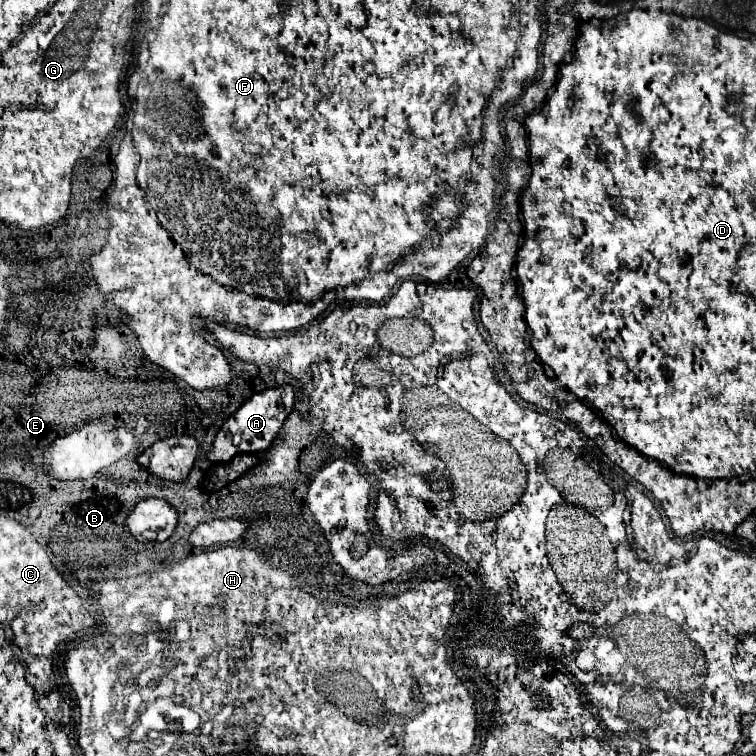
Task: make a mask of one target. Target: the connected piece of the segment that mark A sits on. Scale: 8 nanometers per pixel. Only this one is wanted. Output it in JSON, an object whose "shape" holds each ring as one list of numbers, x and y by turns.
{"shape":[[280,385,252,395,218,431,214,439,214,449,208,453,210,461,230,461,238,453,254,453,268,449,280,433,286,417,294,411,294,403,296,395,292,385]]}

